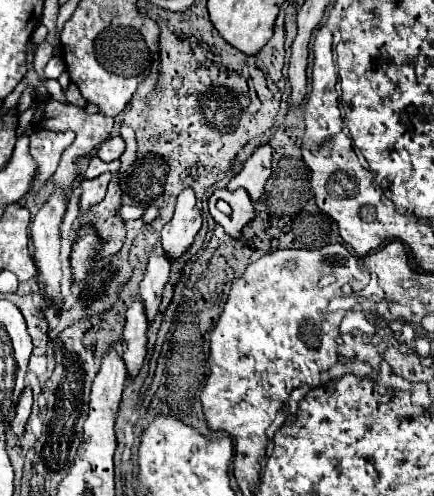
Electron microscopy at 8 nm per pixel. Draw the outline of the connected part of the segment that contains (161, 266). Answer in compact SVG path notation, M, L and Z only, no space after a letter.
M156 245L148 259L148 269L144 273L144 279L140 283L140 299L144 303L144 313L148 317L148 323L152 323L154 315L158 313L158 305L162 301L162 291L168 277L170 277L170 263L168 259L164 259L164 251L160 251L160 245Z

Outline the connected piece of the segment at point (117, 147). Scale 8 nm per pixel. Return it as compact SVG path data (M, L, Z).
M112 137L108 141L104 141L104 145L96 151L96 155L104 161L114 161L114 159L120 159L120 155L124 153L126 145L124 145L124 139L122 137Z

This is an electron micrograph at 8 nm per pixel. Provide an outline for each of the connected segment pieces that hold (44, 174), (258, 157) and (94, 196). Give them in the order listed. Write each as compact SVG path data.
M36 129L30 135L30 153L38 163L38 173L36 173L36 183L32 185L32 191L24 197L34 197L38 195L40 187L44 181L56 171L60 157L64 149L74 141L74 131L52 131L52 129Z
M262 145L254 151L254 155L246 161L242 171L228 183L228 191L244 189L250 199L256 203L264 195L264 185L272 171L272 147Z
M104 173L96 179L86 179L80 185L82 187L82 193L80 193L80 209L82 211L88 211L92 205L96 205L96 203L100 203L100 199L104 199L110 179L112 179L112 173Z

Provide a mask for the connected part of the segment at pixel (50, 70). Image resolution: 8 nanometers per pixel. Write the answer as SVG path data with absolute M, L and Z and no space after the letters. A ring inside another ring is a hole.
M52 57L52 59L48 61L46 69L44 69L44 73L46 73L48 79L58 79L62 71L64 71L64 61L62 61L60 57Z

